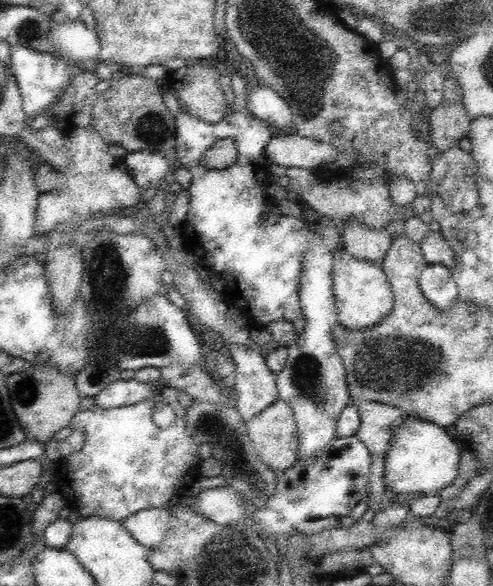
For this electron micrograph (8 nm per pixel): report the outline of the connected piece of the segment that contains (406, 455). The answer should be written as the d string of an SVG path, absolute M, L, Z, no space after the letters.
M406 419L392 435L385 460L383 482L392 492L407 496L410 492L438 494L455 480L458 474L461 448L445 427L422 419Z

